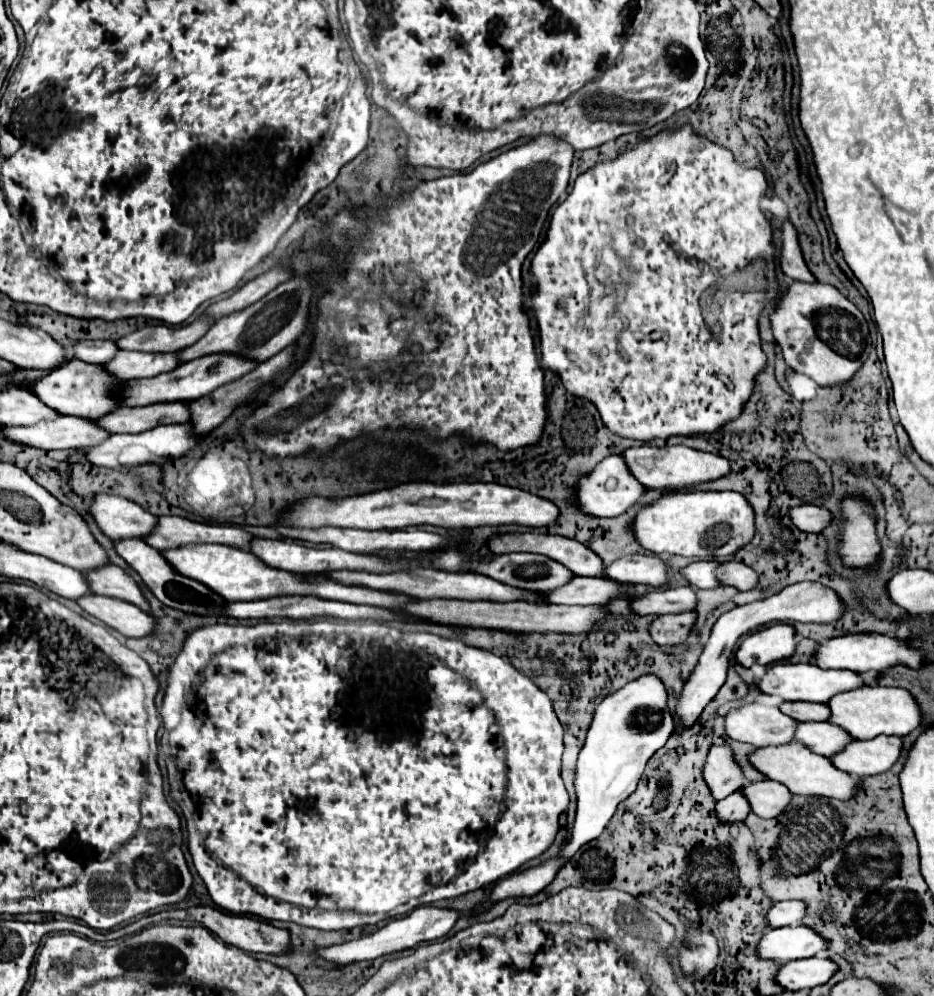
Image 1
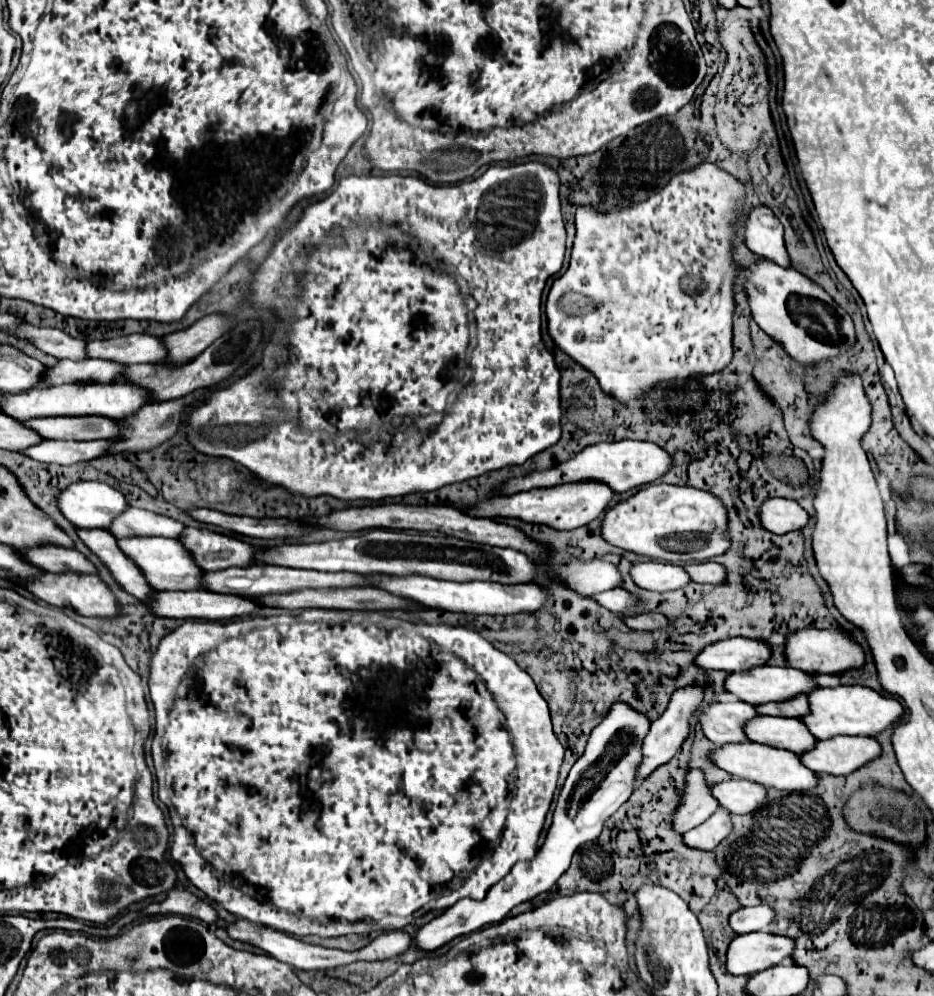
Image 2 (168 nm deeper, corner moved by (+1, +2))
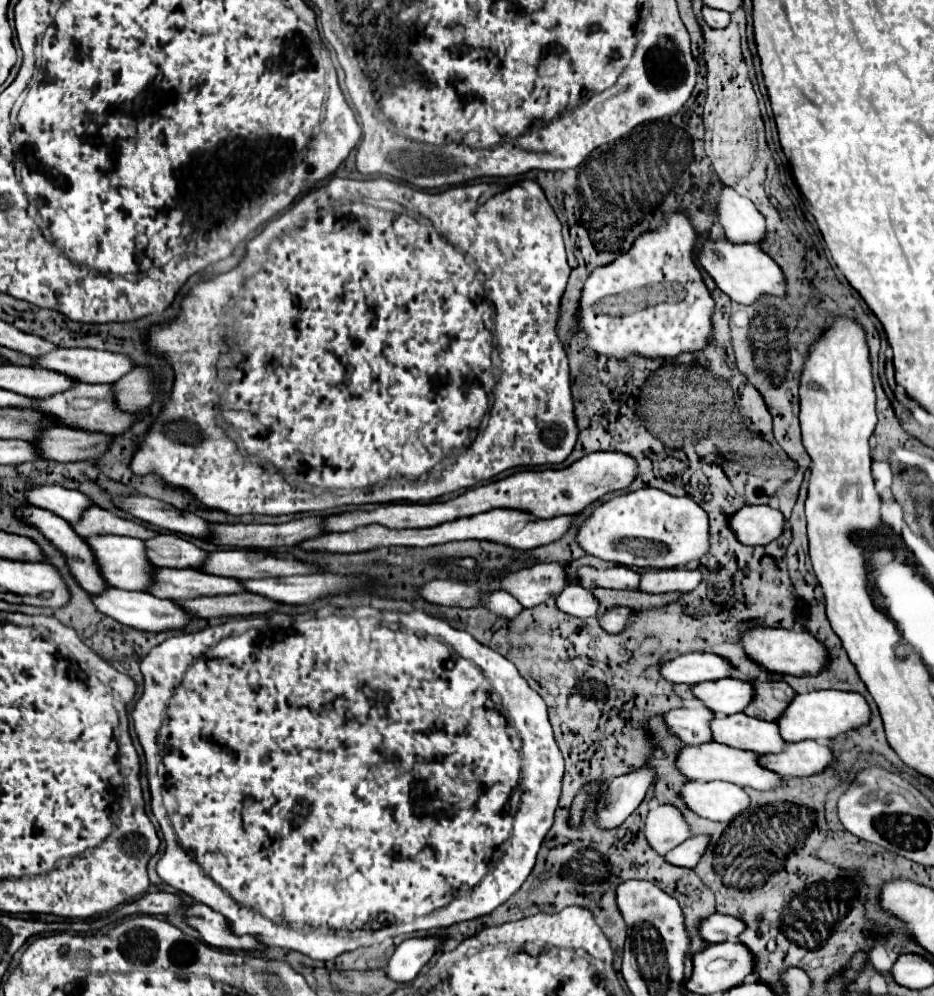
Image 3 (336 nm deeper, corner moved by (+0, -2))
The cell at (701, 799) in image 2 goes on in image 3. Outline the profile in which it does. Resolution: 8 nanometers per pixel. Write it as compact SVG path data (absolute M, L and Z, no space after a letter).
M658 802L652 804L646 818L646 840L658 854L664 856L690 836L692 830L688 828L688 822L684 820L684 816L680 816L680 810L676 806Z

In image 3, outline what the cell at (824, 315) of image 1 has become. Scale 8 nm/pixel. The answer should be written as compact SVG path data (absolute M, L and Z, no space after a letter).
M726 240L706 242L700 252L700 266L704 266L718 288L738 304L756 304L758 298L762 298L766 292L776 298L786 296L786 280L782 270L764 250L754 244L732 244Z

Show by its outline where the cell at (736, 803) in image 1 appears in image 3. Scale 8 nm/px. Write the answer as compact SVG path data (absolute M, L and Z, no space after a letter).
M694 836L694 838L684 840L682 844L678 844L664 858L674 866L694 868L706 850L708 850L708 836Z

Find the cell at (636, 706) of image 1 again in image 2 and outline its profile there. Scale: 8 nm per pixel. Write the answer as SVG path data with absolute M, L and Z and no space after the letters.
M623 702L613 704L607 718L603 718L603 722L591 732L585 754L571 768L553 812L553 824L537 856L533 860L515 864L509 876L505 876L499 884L495 884L495 888L491 888L491 892L487 892L485 900L477 902L463 898L453 908L447 908L441 916L421 926L415 932L411 946L423 952L433 952L449 944L453 938L467 936L475 930L485 928L487 924L501 922L517 904L533 900L541 892L551 890L559 876L569 868L575 850L581 844L595 840L601 834L607 816L617 812L619 806L629 800L635 788L635 764L639 764L647 728L649 724L645 716L639 716L639 712L627 708L627 704Z

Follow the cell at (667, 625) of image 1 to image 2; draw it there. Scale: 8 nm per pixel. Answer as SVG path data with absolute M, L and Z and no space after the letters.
M643 612L643 614L635 614L635 616L623 616L623 622L631 630L657 630L657 628L663 628L669 624L669 620L659 612Z

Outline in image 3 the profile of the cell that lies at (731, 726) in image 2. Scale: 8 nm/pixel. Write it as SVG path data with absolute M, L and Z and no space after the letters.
M678 708L678 710L670 710L668 714L664 714L664 720L668 724L668 728L682 738L686 744L706 744L712 742L712 732L708 732L708 724L712 722L714 712L708 712L708 708L698 708L698 710L690 710L690 708Z

